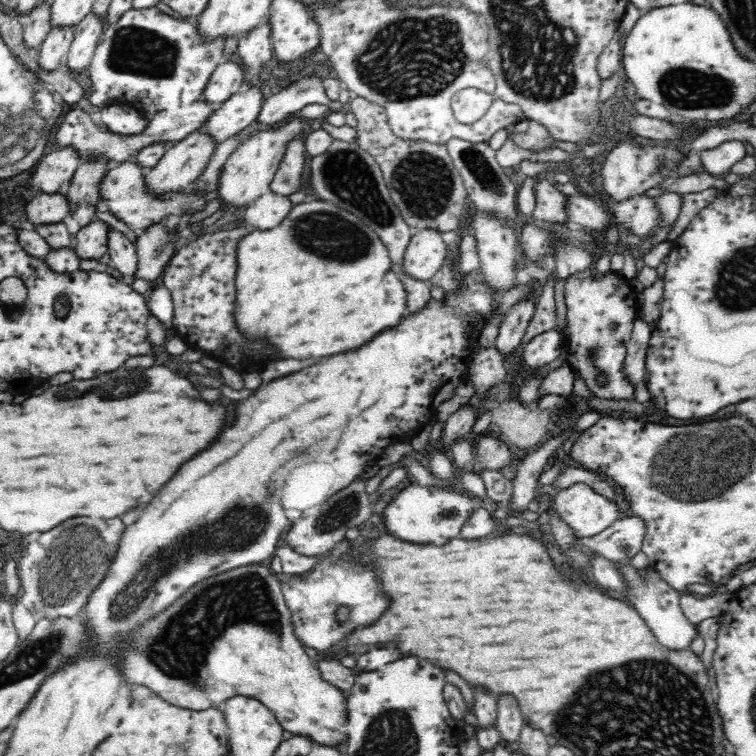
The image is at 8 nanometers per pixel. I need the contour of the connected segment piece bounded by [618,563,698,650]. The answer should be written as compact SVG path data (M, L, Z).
M619 563L622 575L626 578L626 583L630 585L630 602L632 606L638 610L638 614L646 620L648 628L654 632L654 636L658 638L658 642L670 650L684 650L692 644L692 640L697 637L697 626L689 622L688 618L683 614L683 610L679 604L679 594L681 592L671 588L659 573L651 568L645 571L634 570L624 563Z

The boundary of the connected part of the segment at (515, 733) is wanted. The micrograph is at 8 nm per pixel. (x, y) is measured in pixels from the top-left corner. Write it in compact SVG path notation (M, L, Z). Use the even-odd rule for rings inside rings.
M502 696L500 700L497 700L496 729L500 733L501 742L512 744L518 741L524 725L520 707L514 696Z

